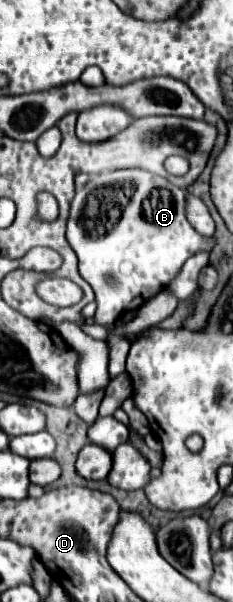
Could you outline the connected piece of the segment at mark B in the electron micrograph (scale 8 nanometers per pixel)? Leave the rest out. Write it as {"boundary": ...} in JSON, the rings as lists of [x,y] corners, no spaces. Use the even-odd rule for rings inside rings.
{"boundary":[[[120,169],[94,175],[84,187],[76,189],[66,221],[66,239],[78,255],[80,275],[90,283],[96,293],[96,325],[114,325],[124,313],[138,309],[152,299],[162,287],[166,287],[180,271],[184,261],[202,249],[212,249],[214,241],[204,239],[186,219],[186,191],[172,185],[160,175],[152,175],[144,169]],[[106,205],[124,205],[120,217],[106,231]]]}

